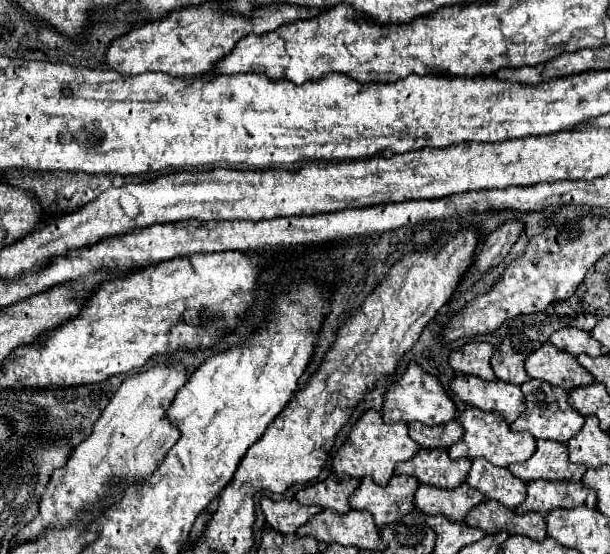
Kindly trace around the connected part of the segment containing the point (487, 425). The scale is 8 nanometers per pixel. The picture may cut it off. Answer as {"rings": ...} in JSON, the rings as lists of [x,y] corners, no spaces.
{"rings":[[[468,406],[466,410],[460,412],[456,422],[464,428],[464,436],[460,442],[448,448],[448,454],[452,458],[470,458],[470,460],[486,458],[494,466],[508,466],[514,462],[528,460],[534,452],[536,440],[530,436],[530,432],[512,432],[502,417],[494,412],[482,412],[474,406]]]}

